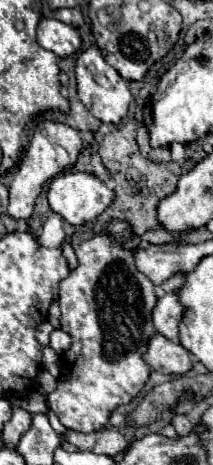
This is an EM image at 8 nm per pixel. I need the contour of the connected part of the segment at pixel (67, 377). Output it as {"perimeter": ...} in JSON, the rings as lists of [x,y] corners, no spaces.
{"perimeter":[[[110,220],[104,232],[84,240],[76,248],[78,266],[70,272],[68,278],[60,282],[60,310],[62,310],[62,330],[72,336],[70,350],[60,358],[62,374],[58,378],[56,392],[48,394],[48,406],[56,412],[60,422],[68,430],[76,432],[94,432],[102,430],[108,424],[108,418],[114,408],[128,404],[138,392],[144,388],[150,366],[144,362],[144,352],[148,348],[148,340],[156,334],[152,324],[152,310],[156,306],[154,284],[136,270],[134,250],[126,250],[124,242],[134,236],[132,226],[126,220]]]}

